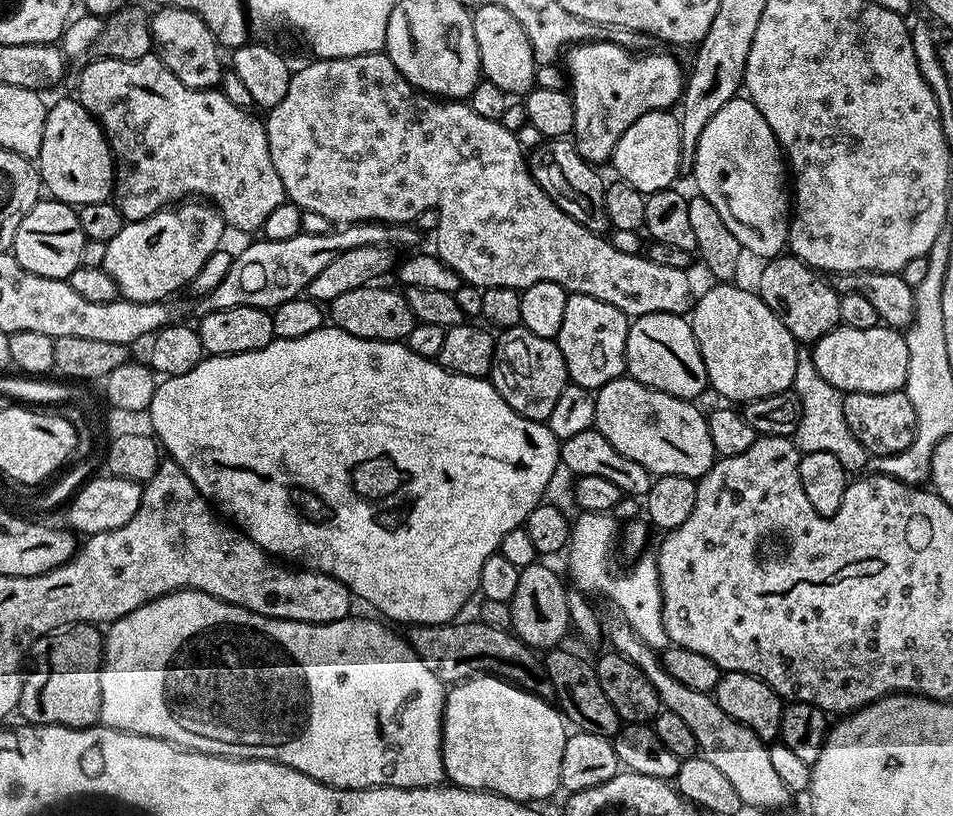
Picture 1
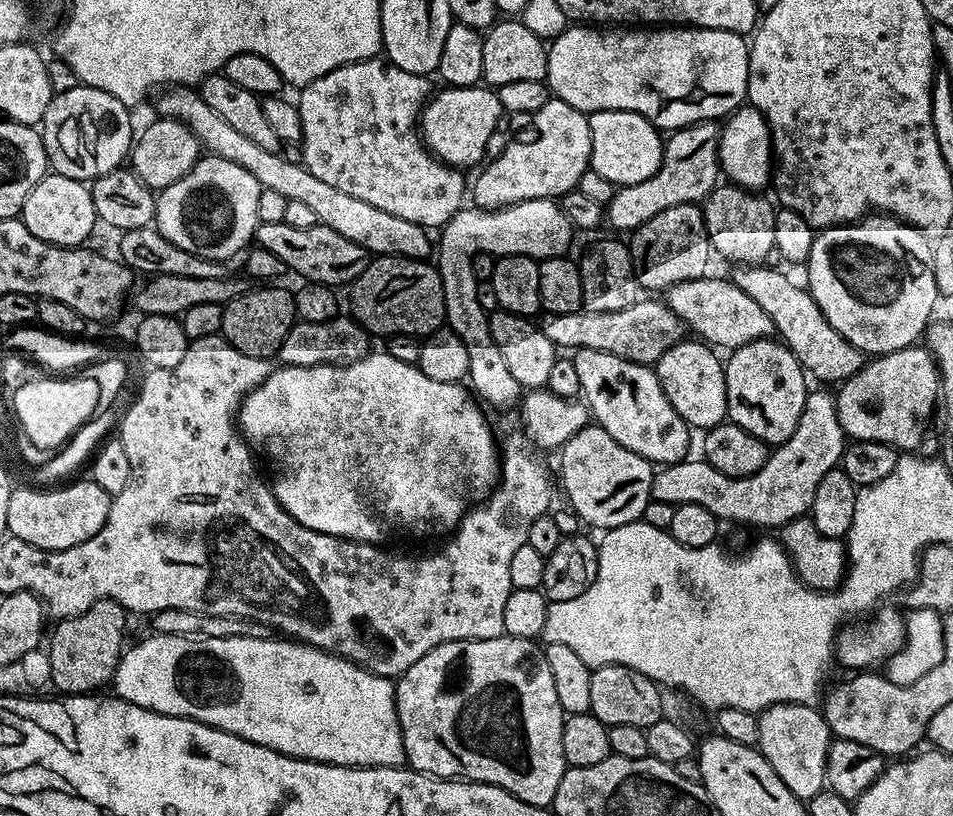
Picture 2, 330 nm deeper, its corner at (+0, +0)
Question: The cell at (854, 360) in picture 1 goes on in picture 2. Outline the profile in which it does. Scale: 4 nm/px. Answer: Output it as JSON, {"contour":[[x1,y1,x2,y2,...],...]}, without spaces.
{"contour":[[736,266,731,269,730,279,733,284,743,290,766,314,770,314,770,322,775,335,792,351,794,358,804,367,809,377,817,376,826,383,835,385,850,379,859,368,866,363,865,353,855,348,818,310,818,302,814,302,807,287,795,284,784,272,769,266]]}

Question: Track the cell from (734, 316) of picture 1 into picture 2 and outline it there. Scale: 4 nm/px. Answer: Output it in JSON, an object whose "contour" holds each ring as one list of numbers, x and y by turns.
{"contour":[[776,338,755,340,741,348,733,348,727,356,723,361,727,419,762,438,769,446,787,442,798,426,798,418,802,418,810,391,804,367,798,358,794,358,792,351]]}

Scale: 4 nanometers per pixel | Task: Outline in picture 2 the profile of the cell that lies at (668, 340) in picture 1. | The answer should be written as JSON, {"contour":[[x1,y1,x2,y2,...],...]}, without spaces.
{"contour":[[685,338,679,344,670,346,662,358,654,366,654,371,666,398,670,398,670,406,678,410,678,414,693,429,707,430,713,428,715,424,725,423,728,414,728,403,726,402,726,378,724,377,724,365,721,357,716,357,717,353,709,345,696,338]]}

